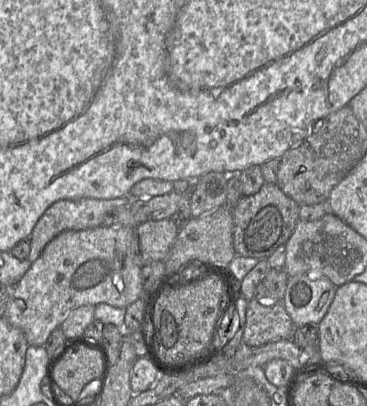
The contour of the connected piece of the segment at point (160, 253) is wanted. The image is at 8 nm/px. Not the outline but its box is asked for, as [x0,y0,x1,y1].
[136,218,179,265]

